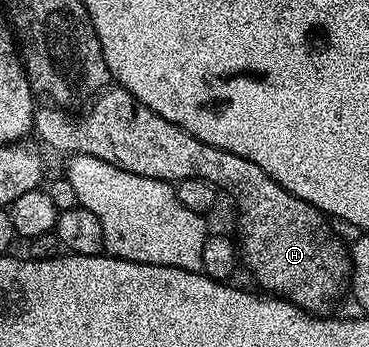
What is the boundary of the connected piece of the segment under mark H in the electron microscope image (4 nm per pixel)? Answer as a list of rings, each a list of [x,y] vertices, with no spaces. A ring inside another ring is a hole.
[[[107,87],[97,93],[94,102],[90,113],[79,120],[58,106],[39,107],[34,114],[33,131],[58,152],[94,156],[132,174],[167,182],[187,180],[191,178],[190,172],[194,172],[194,178],[204,178],[225,195],[227,192],[242,219],[237,236],[241,263],[250,267],[251,274],[258,279],[259,289],[278,299],[318,314],[342,291],[347,291],[350,253],[331,230],[329,219],[308,202],[284,190],[284,186],[264,174],[256,162],[248,162],[248,158],[228,154],[228,150],[192,138],[192,134],[180,130],[180,126],[139,106],[123,88]]]

